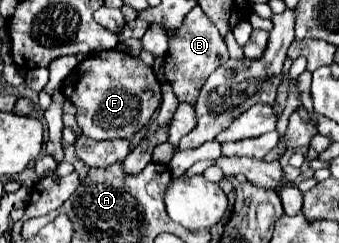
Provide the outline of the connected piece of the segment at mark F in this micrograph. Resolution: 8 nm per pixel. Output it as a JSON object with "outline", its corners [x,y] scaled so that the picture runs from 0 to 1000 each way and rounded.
{"outline":[[[298,210],[292,226],[257,235],[245,292],[233,276],[186,342],[192,399],[227,432],[227,506],[251,564],[280,580],[310,572],[386,572],[416,539],[451,481],[475,424],[475,358],[463,317],[451,325],[451,284],[416,243],[363,226],[351,210]]]}

